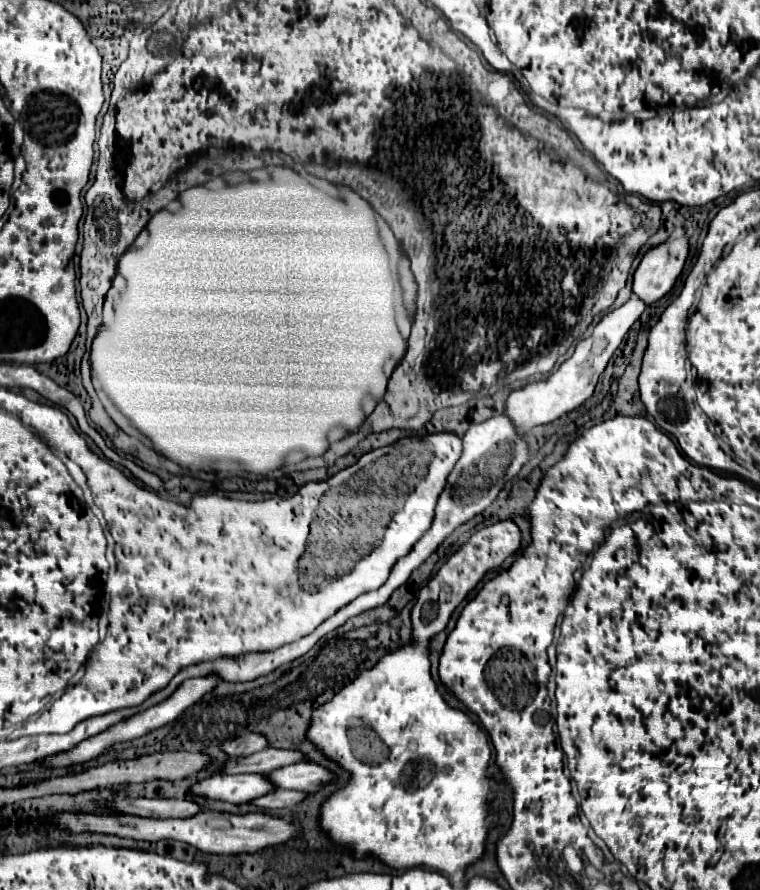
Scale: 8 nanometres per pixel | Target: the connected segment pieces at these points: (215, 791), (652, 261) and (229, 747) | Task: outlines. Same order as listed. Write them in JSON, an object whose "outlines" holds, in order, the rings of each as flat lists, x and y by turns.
{"outlines":[[[238,774,238,776,210,776,188,788,192,796,244,804,272,792,266,774]],[[678,238,670,244,660,244,648,250,636,268,632,292,646,304,664,298,676,284,688,256,688,240]],[[244,734,240,738,228,740,222,744,222,752,226,752,228,756,246,756,246,754,254,754,260,748,268,748,268,742,264,736,260,734]]]}

